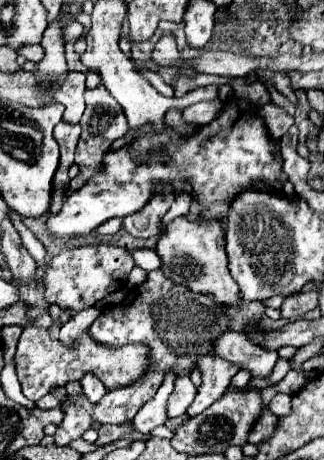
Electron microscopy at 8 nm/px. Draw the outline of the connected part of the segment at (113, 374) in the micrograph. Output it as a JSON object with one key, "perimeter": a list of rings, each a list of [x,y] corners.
{"perimeter":[[[26,325],[22,329],[22,335],[18,339],[18,351],[16,351],[16,375],[22,385],[22,393],[38,401],[40,397],[48,395],[54,387],[64,387],[66,383],[80,381],[86,373],[96,375],[106,391],[128,387],[130,383],[142,379],[150,371],[150,347],[142,343],[130,343],[124,347],[104,347],[96,343],[88,331],[76,339],[72,347],[66,347],[58,339],[52,339],[46,329],[36,325]]]}

